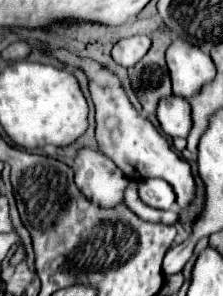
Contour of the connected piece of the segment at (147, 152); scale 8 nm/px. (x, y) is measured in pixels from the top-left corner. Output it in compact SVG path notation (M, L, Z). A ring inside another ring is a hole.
M56 48L56 50L48 50L48 56L84 70L88 84L90 84L90 96L96 108L96 142L98 148L104 156L108 156L130 180L142 180L142 178L162 178L166 180L172 190L176 192L176 200L180 204L180 208L188 206L190 200L194 198L196 192L196 184L192 178L192 170L190 164L186 160L182 160L168 144L168 140L152 126L150 120L142 118L130 104L120 80L116 74L112 74L108 68L104 68L100 62L92 60L92 58L80 58L68 50Z

